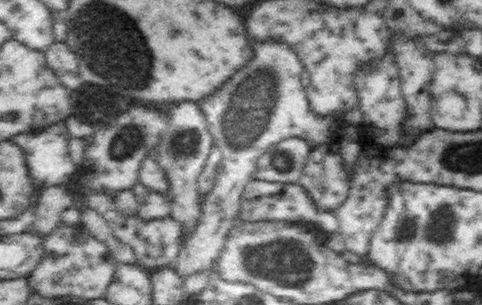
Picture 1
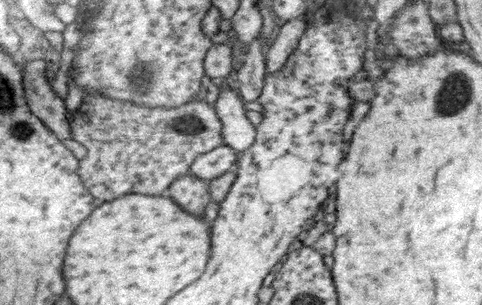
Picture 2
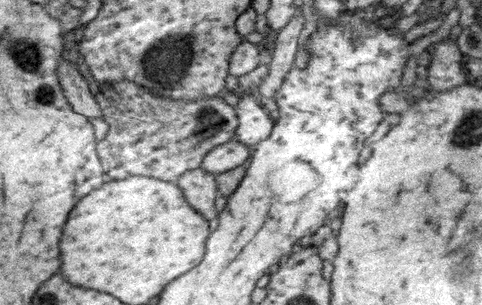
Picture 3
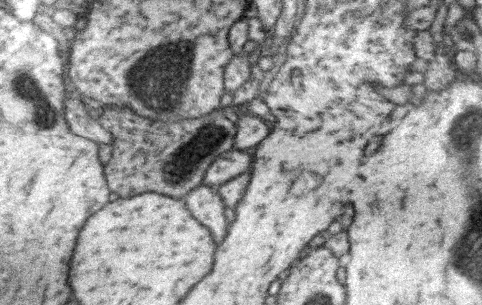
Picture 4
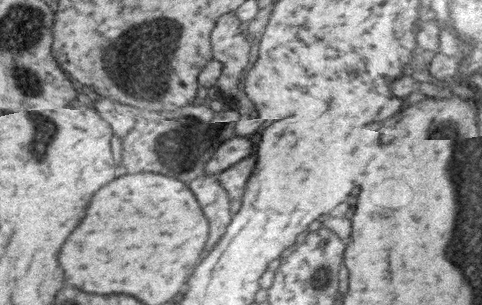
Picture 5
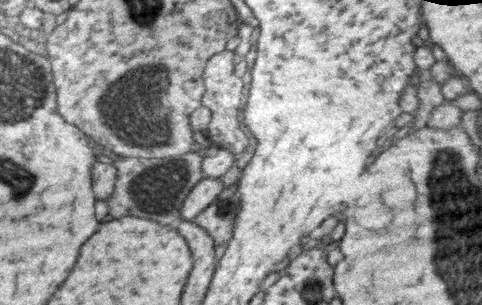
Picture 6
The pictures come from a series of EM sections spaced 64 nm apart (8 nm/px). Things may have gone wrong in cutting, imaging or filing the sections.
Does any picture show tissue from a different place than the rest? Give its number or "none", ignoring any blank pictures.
1

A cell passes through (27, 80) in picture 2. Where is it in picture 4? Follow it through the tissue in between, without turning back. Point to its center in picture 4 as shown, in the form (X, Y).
(77, 118)

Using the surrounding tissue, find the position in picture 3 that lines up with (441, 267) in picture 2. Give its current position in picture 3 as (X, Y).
(438, 293)

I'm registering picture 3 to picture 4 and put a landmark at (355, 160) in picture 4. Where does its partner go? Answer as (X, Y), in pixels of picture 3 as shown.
(352, 162)

